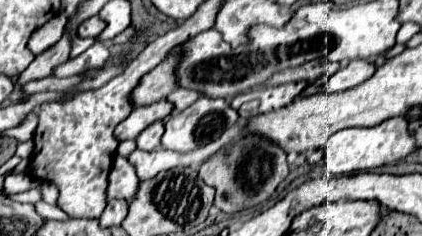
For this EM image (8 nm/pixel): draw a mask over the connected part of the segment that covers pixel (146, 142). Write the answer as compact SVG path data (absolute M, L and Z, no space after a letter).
M163 122L151 124L149 128L145 128L139 136L137 136L137 148L139 150L155 150L161 146L161 136L163 136Z

